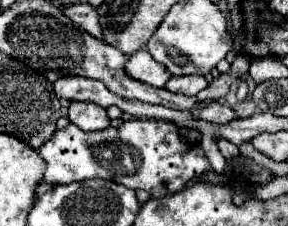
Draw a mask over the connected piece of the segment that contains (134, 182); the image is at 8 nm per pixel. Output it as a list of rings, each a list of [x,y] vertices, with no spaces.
[[[130,118],[120,128],[106,128],[98,132],[84,132],[74,124],[68,124],[38,150],[46,162],[42,182],[72,184],[90,178],[104,178],[124,184],[132,190],[146,190],[150,196],[160,198],[170,192],[182,190],[188,180],[198,178],[208,170],[208,160],[200,146],[188,146],[178,136],[178,126],[172,122],[154,122],[142,118]]]

